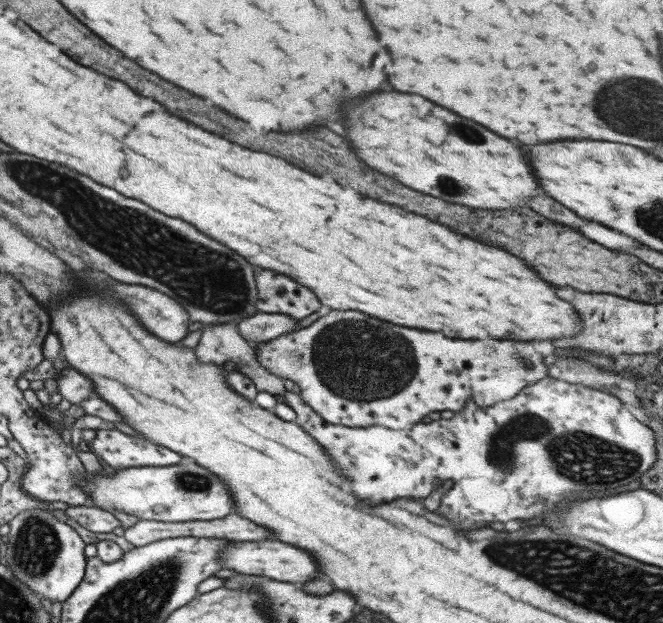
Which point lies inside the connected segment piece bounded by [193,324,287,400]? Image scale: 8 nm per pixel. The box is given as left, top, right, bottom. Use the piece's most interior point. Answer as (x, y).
(219, 343)

